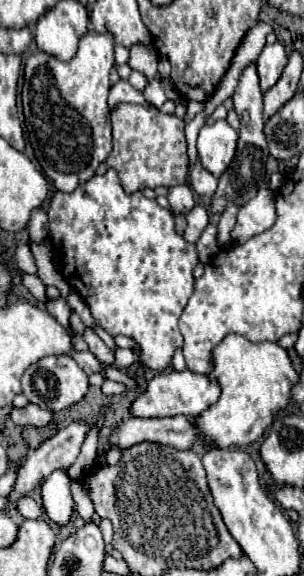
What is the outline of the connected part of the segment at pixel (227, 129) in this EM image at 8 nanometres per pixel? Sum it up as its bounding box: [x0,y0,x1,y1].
[198,119,238,177]

